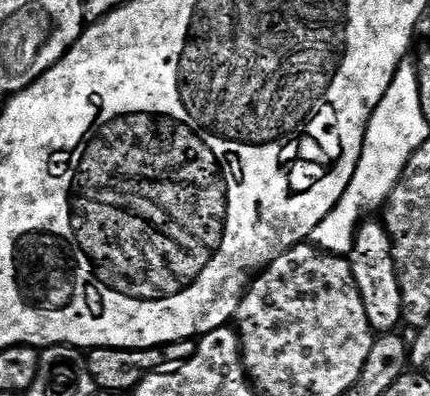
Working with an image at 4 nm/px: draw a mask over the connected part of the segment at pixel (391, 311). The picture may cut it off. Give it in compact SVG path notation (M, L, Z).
M364 220L355 236L349 260L355 276L355 285L359 288L359 294L365 303L365 315L369 315L372 330L376 334L398 330L403 321L403 296L399 286L399 270L395 267L395 252L391 246L391 237L382 220Z

